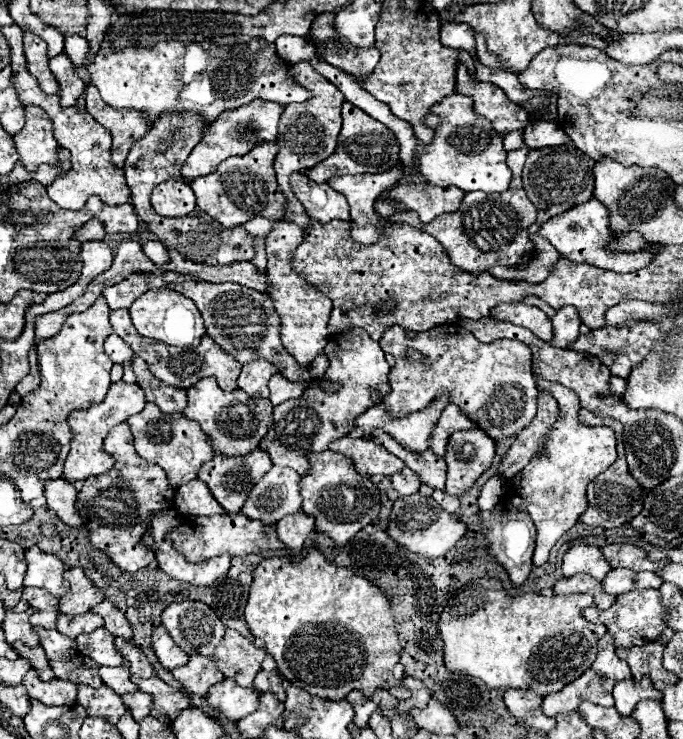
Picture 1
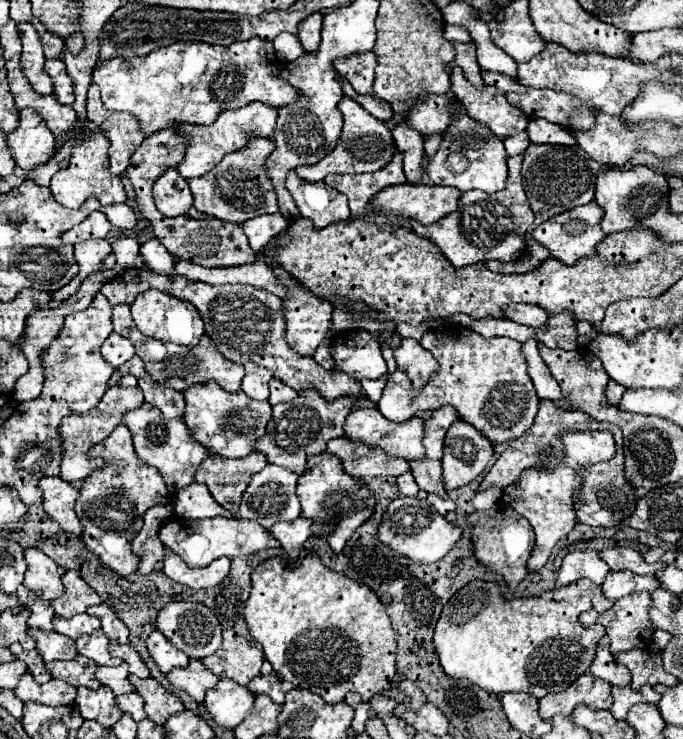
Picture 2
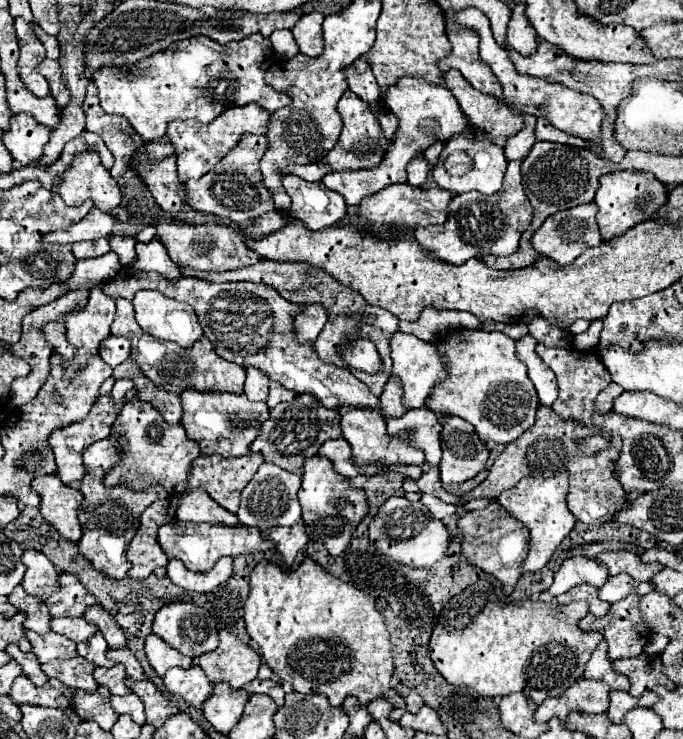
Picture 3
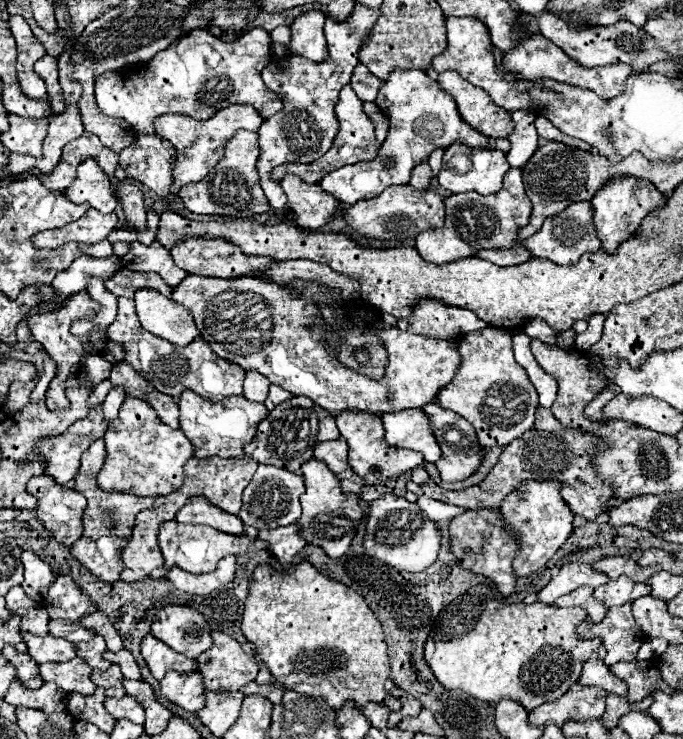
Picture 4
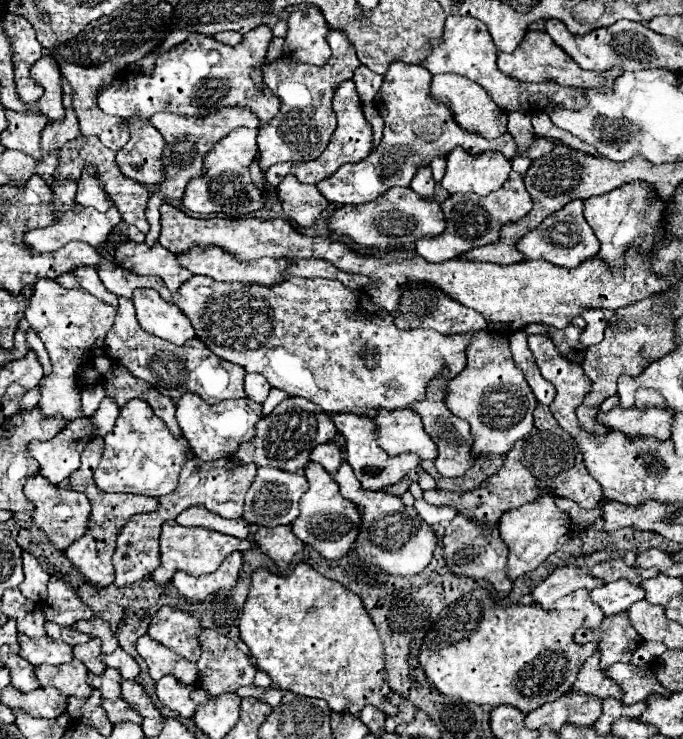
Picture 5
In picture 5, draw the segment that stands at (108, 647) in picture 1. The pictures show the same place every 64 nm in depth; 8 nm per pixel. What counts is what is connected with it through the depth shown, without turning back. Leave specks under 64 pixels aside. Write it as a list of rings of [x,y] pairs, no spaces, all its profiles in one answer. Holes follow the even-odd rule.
[[[92,638],[86,644],[74,646],[74,658],[84,662],[92,674],[102,674],[106,670],[106,664],[102,664],[100,654],[102,654],[102,640],[98,638]]]

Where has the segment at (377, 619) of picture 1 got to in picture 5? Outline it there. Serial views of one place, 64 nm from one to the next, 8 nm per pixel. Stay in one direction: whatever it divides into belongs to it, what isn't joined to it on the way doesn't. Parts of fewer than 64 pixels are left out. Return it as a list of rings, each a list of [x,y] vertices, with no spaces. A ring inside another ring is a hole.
[[[298,564],[290,576],[276,576],[266,568],[252,574],[252,586],[240,618],[240,636],[248,644],[250,656],[256,658],[256,666],[268,672],[274,686],[284,692],[322,698],[328,702],[332,712],[344,712],[348,708],[352,714],[358,714],[366,704],[384,710],[386,716],[398,712],[398,708],[380,694],[386,674],[384,646],[360,596],[342,584],[324,578],[308,564]]]

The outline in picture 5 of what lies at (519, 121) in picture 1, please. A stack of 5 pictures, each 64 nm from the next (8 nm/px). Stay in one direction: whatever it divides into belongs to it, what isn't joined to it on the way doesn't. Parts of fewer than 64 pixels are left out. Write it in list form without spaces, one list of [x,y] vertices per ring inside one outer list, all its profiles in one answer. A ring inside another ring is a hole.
[[[454,74],[434,76],[432,78],[432,98],[446,102],[452,108],[456,122],[470,132],[476,132],[484,138],[500,138],[502,134],[508,132],[508,128],[506,128],[508,126],[508,114],[502,108],[498,108],[490,100],[488,92],[484,88],[478,88],[478,84],[474,84],[472,80],[466,80],[462,76],[454,76]]]

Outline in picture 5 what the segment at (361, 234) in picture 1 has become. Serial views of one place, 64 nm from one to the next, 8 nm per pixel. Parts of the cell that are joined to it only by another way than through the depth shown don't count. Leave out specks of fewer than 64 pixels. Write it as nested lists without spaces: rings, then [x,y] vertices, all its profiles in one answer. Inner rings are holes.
[[[394,62],[384,76],[382,88],[374,100],[376,110],[384,118],[384,138],[374,152],[356,162],[344,164],[330,178],[318,184],[318,190],[330,200],[340,204],[364,204],[376,200],[380,194],[390,190],[392,186],[410,186],[416,170],[428,166],[434,156],[448,156],[448,152],[456,146],[462,146],[472,156],[488,150],[502,152],[506,158],[516,156],[516,142],[510,134],[500,136],[498,140],[486,140],[482,136],[474,136],[474,132],[466,132],[454,124],[454,114],[446,104],[438,104],[430,96],[432,76],[422,66]]]

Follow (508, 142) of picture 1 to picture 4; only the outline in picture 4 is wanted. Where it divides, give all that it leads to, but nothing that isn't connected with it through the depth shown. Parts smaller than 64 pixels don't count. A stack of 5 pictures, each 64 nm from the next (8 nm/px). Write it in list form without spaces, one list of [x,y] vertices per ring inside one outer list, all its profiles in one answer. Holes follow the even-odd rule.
[[[512,112],[512,116],[516,128],[508,136],[510,154],[506,154],[506,158],[514,168],[522,168],[538,148],[538,134],[534,132],[536,116],[532,112]]]

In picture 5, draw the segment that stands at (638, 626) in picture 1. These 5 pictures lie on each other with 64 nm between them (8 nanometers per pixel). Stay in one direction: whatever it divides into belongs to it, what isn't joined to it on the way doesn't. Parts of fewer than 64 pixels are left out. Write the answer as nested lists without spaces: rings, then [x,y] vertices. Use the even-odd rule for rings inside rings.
[[[618,612],[614,616],[608,616],[602,620],[600,628],[590,632],[590,628],[578,628],[576,642],[586,644],[592,640],[598,640],[598,648],[602,650],[600,666],[606,670],[616,662],[630,662],[632,654],[640,646],[642,638],[628,622],[628,612]]]

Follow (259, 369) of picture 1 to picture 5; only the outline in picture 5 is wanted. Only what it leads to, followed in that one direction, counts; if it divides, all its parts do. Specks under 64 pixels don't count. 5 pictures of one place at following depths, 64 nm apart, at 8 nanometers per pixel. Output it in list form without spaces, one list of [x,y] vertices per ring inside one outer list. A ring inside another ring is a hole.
[[[246,374],[246,382],[244,382],[244,390],[246,390],[246,398],[260,402],[266,400],[268,392],[270,392],[270,384],[266,384],[266,378],[260,374]]]

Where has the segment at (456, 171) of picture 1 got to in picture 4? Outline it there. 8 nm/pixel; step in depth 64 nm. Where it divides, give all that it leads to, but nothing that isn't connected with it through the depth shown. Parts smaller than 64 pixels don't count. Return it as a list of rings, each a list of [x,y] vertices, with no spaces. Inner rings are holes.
[[[454,144],[444,150],[442,170],[438,172],[438,182],[444,190],[450,190],[452,194],[464,194],[464,192],[478,192],[482,196],[494,194],[502,188],[502,178],[510,170],[510,164],[506,162],[506,156],[502,152],[492,150],[478,150],[466,148],[464,144]],[[454,154],[464,154],[470,158],[472,168],[464,174],[456,174],[446,164]]]

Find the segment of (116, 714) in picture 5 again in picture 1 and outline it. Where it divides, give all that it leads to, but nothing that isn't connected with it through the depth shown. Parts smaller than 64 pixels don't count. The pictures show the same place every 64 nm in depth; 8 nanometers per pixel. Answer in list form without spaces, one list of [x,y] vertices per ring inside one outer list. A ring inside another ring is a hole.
[[[134,692],[134,694],[124,694],[122,696],[126,708],[132,712],[134,720],[140,722],[142,718],[146,718],[150,714],[150,708],[152,708],[152,696],[148,692]]]

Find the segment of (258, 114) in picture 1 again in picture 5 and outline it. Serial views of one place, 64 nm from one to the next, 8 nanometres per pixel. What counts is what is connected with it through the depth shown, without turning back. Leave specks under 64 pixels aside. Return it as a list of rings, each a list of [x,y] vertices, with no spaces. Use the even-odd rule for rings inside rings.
[[[220,108],[216,114],[210,114],[206,118],[192,118],[192,116],[178,116],[178,114],[154,114],[150,118],[150,124],[158,128],[158,132],[166,140],[166,152],[162,156],[162,164],[166,170],[166,180],[160,186],[154,186],[154,192],[148,200],[146,208],[146,218],[150,222],[150,230],[146,232],[146,244],[154,246],[160,236],[160,212],[158,206],[162,200],[180,200],[184,194],[184,188],[190,180],[202,176],[204,168],[204,158],[214,148],[218,140],[228,136],[236,128],[258,128],[258,116],[252,116],[250,108]]]

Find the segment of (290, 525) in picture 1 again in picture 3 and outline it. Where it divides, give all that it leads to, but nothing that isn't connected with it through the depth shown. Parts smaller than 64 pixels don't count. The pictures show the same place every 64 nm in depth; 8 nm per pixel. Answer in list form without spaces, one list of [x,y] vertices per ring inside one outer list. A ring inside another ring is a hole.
[[[298,522],[290,528],[268,528],[262,532],[264,538],[270,538],[278,544],[278,552],[284,556],[286,564],[290,566],[296,558],[296,554],[306,546],[308,536],[306,536],[306,524]]]

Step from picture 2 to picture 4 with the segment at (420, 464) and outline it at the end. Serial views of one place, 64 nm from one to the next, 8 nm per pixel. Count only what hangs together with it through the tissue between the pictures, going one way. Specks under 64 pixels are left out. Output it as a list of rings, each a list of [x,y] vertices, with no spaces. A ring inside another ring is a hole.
[[[538,408],[536,424],[532,426],[532,430],[504,448],[492,472],[478,486],[458,492],[448,492],[440,488],[432,478],[420,486],[424,494],[434,500],[464,506],[468,510],[482,510],[482,508],[500,508],[504,496],[514,492],[522,480],[560,480],[564,482],[562,498],[566,500],[574,516],[582,516],[584,520],[592,522],[600,514],[606,514],[616,504],[614,488],[610,488],[610,484],[606,484],[598,476],[598,470],[592,464],[594,452],[598,452],[598,444],[592,446],[594,440],[596,440],[594,434],[584,434],[578,432],[576,428],[566,428],[564,424],[558,424],[550,408]]]

